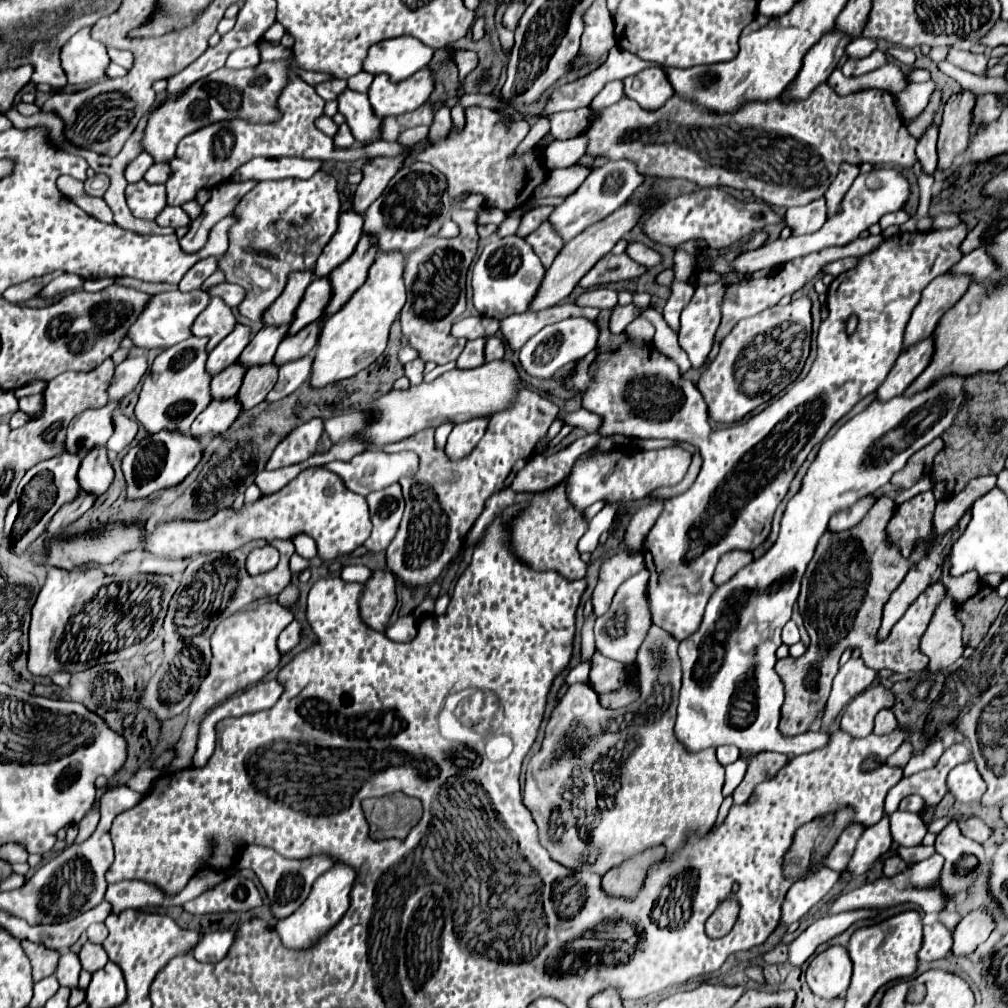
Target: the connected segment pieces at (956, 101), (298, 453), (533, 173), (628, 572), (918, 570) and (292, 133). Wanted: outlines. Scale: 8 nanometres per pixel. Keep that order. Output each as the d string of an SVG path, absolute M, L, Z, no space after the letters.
M961 91L959 95L951 95L943 107L943 123L939 127L939 141L937 141L937 153L939 153L939 169L949 169L953 159L967 151L969 147L969 123L971 123L971 109L975 105L975 95L971 91Z
M319 417L293 429L277 445L271 459L267 461L265 469L273 471L273 469L281 469L281 467L289 467L289 465L307 461L309 457L313 457L317 453L317 443L319 443L321 435L323 435L323 419L319 419Z
M467 107L467 123L461 135L447 135L437 143L429 143L427 149L417 155L417 161L427 161L435 165L449 181L451 197L471 191L481 193L489 207L499 207L509 213L521 207L533 193L533 189L545 181L547 171L537 149L525 153L519 159L511 159L517 145L525 139L529 125L527 121L515 121L509 129L501 123L499 115L491 109Z
M619 551L611 559L607 559L601 565L599 581L597 581L597 587L595 587L593 597L591 597L591 601L595 603L595 613L603 615L609 609L617 587L623 581L627 581L631 575L639 573L643 567L645 567L645 561L643 561L641 551L639 553Z
M951 533L939 541L935 541L935 545L929 549L927 557L923 561L919 561L919 565L913 565L911 571L905 575L903 583L893 591L893 595L889 597L885 609L883 609L883 621L881 627L877 631L877 641L885 641L895 625L895 621L899 621L903 617L903 613L911 607L911 603L933 583L937 583L941 579L941 565L943 565L943 557L949 553L949 541L951 541Z
M291 73L287 87L279 97L279 109L285 113L281 123L273 125L251 125L243 119L223 121L207 125L187 137L177 147L175 159L171 165L171 177L167 179L167 203L169 205L183 205L195 199L199 189L211 189L217 183L223 183L231 177L231 173L251 161L253 157L303 157L303 159L319 159L319 161L345 161L355 163L357 159L373 159L373 157L401 157L407 153L409 147L401 143L387 143L375 141L373 145L365 147L351 147L351 149L335 149L333 139L315 129L313 121L323 115L325 101L315 93L315 87L307 85L301 77Z

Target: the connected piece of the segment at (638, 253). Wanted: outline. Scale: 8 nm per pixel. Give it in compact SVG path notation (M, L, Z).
M631 241L629 247L627 247L627 253L629 257L633 257L637 263L645 265L645 267L655 267L663 261L663 255L657 253L655 249L643 245L643 243L637 243L637 241Z

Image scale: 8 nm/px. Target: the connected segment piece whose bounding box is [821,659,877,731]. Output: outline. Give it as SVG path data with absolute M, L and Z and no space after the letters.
M849 659L833 679L833 689L821 717L821 731L827 731L835 717L843 711L843 707L849 701L853 701L859 693L863 693L875 677L877 671L869 669L861 659Z

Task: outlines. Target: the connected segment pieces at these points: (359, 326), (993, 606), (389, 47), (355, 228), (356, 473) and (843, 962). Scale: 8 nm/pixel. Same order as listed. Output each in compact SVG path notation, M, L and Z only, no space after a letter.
M377 253L375 263L369 269L369 277L367 281L361 285L361 289L357 289L357 293L347 301L347 305L343 305L341 311L337 311L333 317L329 317L319 333L319 341L317 341L317 349L315 349L315 359L311 365L311 377L309 377L309 385L311 389L325 389L331 383L349 379L353 375L357 375L361 369L369 367L387 347L387 337L389 337L389 327L395 321L397 313L401 311L401 307L405 305L405 285L403 285L403 267L405 267L405 257L401 253Z
M981 585L981 591L979 591L977 595L969 597L969 599L965 601L965 605L957 609L957 617L959 617L959 621L963 623L963 643L965 643L967 647L973 647L973 649L975 649L975 647L983 641L983 637L987 635L991 623L997 619L1003 603L1005 603L1005 599L999 597L999 595L995 593L995 589L991 589L989 585Z
M397 37L385 39L371 45L365 61L363 71L379 75L385 73L393 83L399 83L419 69L425 69L433 57L433 49L423 45L419 39L413 37Z
M355 211L349 213L341 213L339 217L339 229L335 233L335 237L327 243L327 247L323 249L317 265L315 265L315 277L329 277L329 273L339 267L341 263L345 263L351 253L355 251L359 237L361 237L361 227L363 227L363 217L357 215Z
M369 449L357 457L353 457L351 461L333 461L325 465L329 471L337 473L339 477L343 477L343 483L347 485L347 489L355 491L355 493L363 493L369 495L371 491L379 491L387 485L397 483L401 477L411 477L411 473L415 473L419 469L419 457L413 451L401 451L401 453L385 453L379 449Z
M831 945L813 957L807 967L807 983L811 991L823 999L839 997L847 991L851 979L851 957L847 947Z

